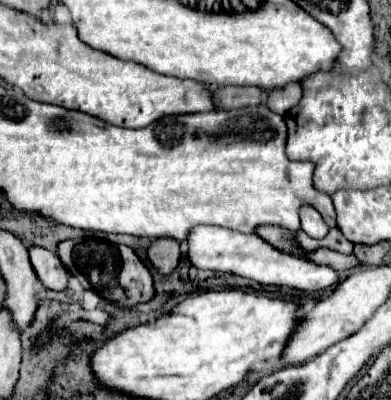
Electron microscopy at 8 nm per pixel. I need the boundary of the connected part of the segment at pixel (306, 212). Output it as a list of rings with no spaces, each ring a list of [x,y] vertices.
[[[302,207],[300,219],[302,219],[302,229],[304,229],[310,237],[322,239],[329,231],[328,226],[324,223],[322,215],[320,215],[314,207]]]

